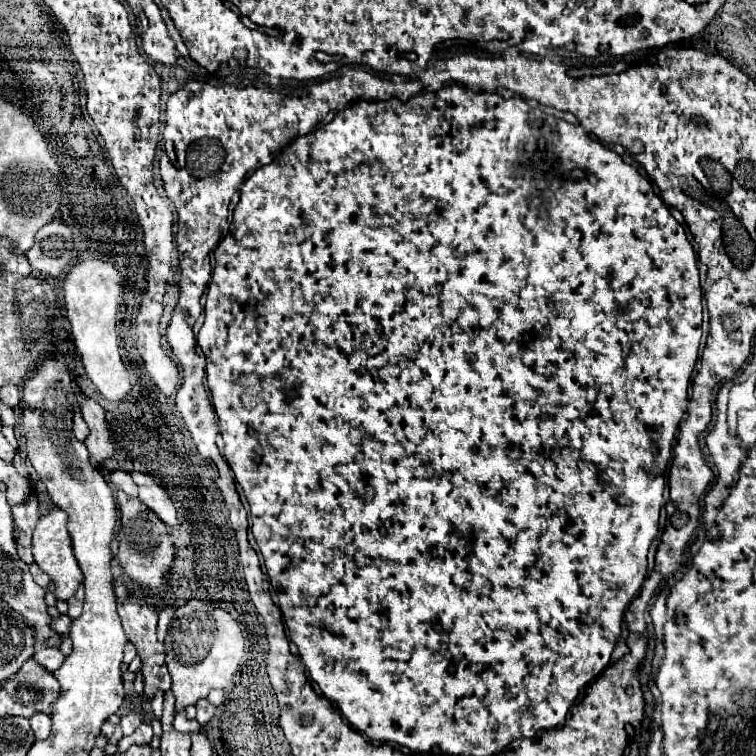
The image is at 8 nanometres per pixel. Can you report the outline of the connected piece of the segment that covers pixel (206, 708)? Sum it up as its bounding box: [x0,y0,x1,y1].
[196,699,214,725]

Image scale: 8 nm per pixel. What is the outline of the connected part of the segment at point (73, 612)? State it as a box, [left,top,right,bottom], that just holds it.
[68,585,84,621]

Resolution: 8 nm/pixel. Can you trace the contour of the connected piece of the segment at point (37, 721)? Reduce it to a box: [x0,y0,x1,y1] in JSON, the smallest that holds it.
[30,713,52,739]

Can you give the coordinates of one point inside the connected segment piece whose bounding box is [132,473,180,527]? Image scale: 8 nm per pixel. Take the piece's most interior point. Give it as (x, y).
(151, 494)

